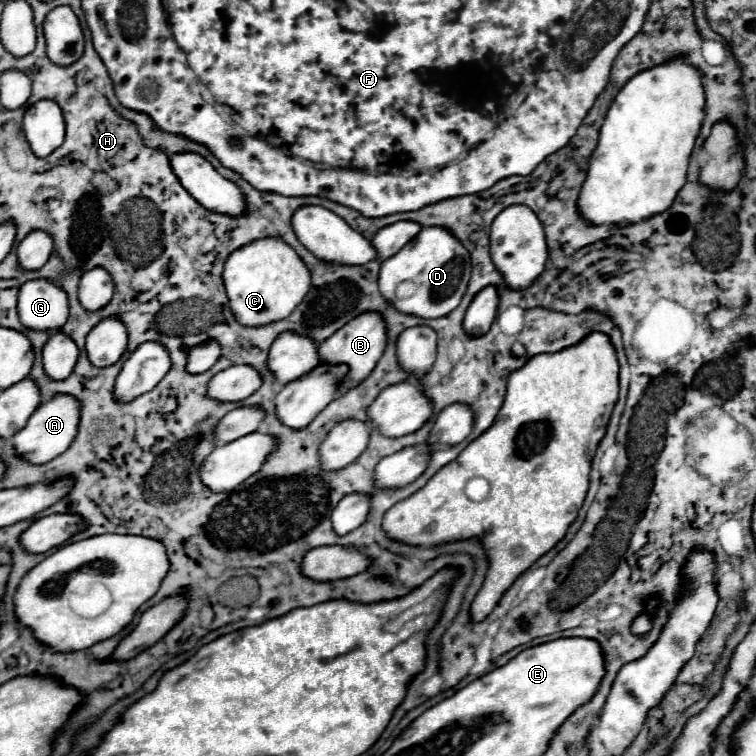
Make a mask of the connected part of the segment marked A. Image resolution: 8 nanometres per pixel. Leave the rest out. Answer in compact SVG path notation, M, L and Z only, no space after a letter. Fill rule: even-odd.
M57 393L57 397L51 397L49 401L41 403L35 413L29 417L27 425L17 431L11 441L17 449L17 453L31 461L31 463L47 463L61 455L77 437L77 425L81 423L81 401L77 397L69 397L69 393Z

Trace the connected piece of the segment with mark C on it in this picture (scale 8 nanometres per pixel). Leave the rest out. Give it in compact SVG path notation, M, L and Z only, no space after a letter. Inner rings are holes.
M265 237L251 241L241 249L235 249L227 257L223 281L237 321L255 327L291 315L311 287L311 273L295 249L291 245L285 245L281 237Z

